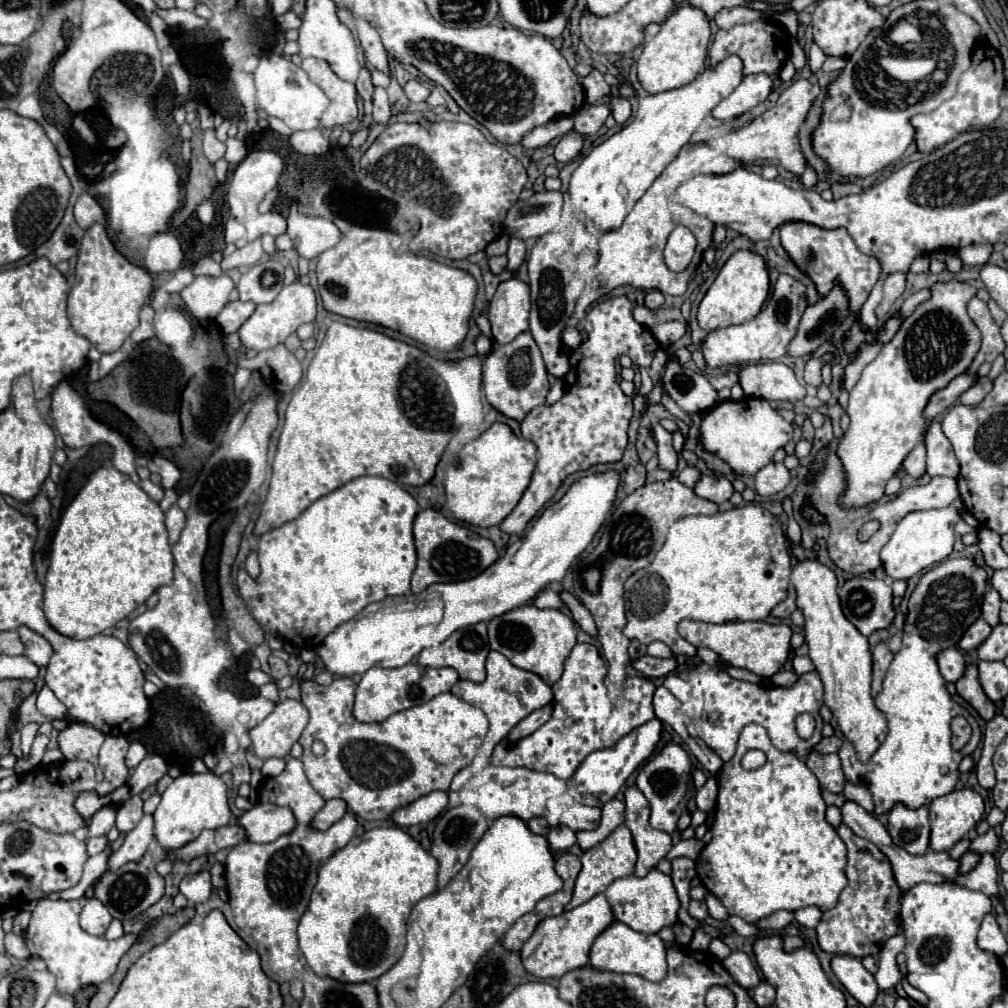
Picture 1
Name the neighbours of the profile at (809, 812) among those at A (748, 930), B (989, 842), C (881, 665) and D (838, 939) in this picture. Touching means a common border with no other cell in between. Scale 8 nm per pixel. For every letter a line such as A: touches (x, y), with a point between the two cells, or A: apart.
A: touches (742, 918)
B: apart
C: apart
D: touches (844, 870)

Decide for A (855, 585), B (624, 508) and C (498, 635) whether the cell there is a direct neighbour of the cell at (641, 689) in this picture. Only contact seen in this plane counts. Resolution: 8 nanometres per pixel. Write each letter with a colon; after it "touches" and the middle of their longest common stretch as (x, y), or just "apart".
A: apart
B: touches (604, 661)
C: touches (563, 665)

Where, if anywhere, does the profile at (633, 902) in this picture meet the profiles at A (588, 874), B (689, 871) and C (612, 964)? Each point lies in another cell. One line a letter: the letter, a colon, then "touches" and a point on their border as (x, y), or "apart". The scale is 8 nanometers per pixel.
A: touches (615, 879)
B: touches (677, 897)
C: touches (633, 928)

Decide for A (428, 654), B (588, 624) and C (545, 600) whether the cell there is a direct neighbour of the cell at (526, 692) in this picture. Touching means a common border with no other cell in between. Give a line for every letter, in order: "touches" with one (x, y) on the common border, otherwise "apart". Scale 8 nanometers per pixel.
A: touches (484, 669)
B: apart
C: apart

